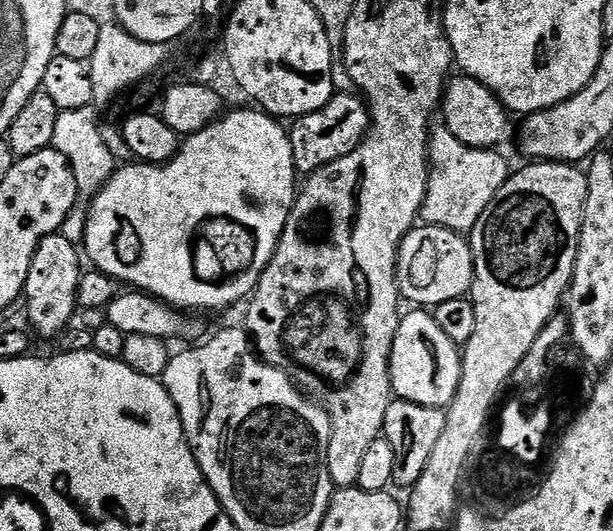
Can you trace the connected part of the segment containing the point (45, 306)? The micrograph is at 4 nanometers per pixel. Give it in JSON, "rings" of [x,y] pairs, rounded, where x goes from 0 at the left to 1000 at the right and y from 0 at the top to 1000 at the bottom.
{"rings":[[[103,441],[77,444],[62,465],[52,488],[49,516],[42,524],[38,571],[46,571],[46,603],[72,633],[91,633],[117,603],[127,586],[126,557],[134,518],[132,476],[126,461]]]}

